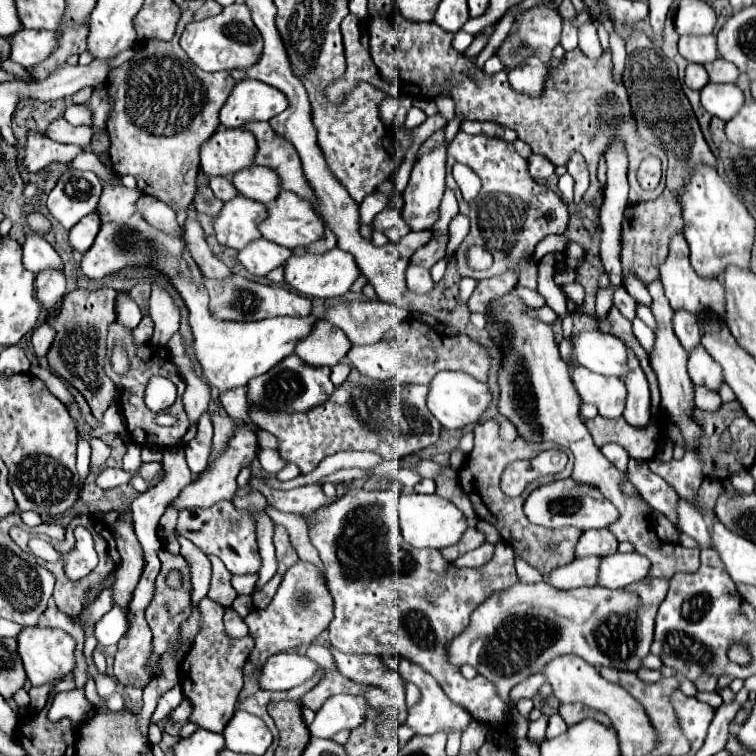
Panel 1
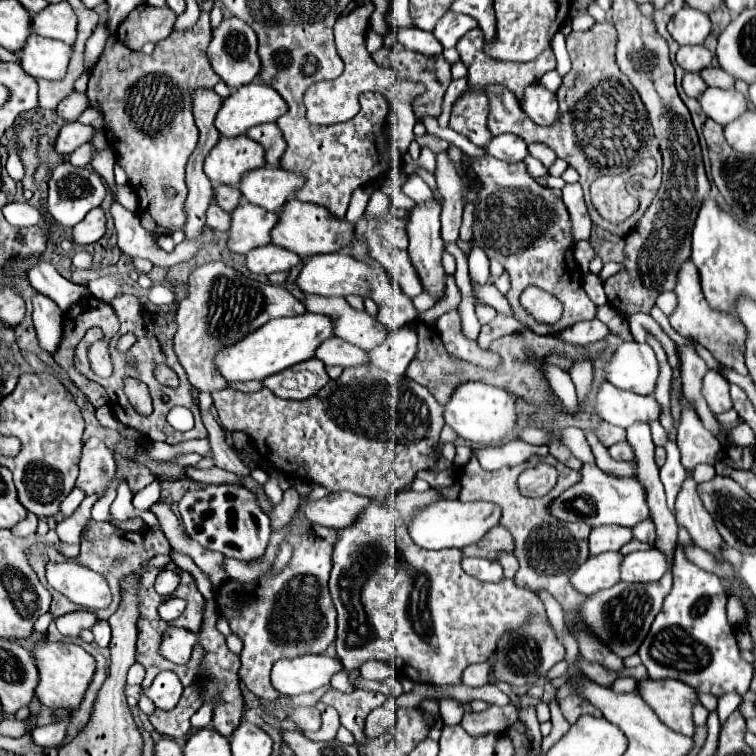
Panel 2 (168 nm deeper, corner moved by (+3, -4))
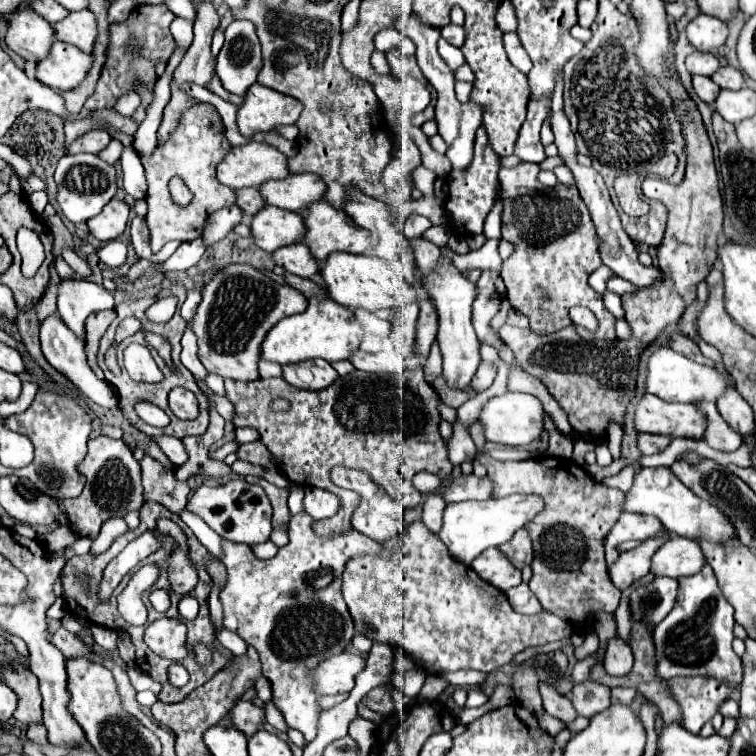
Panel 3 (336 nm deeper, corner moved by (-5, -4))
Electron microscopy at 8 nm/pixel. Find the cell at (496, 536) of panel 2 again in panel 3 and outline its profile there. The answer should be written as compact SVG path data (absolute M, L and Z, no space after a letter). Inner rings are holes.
M525 528L517 530L513 534L513 540L509 540L507 544L501 546L501 552L505 552L505 556L517 568L523 568L523 566L531 564L531 560L533 560L533 546L531 546L531 540L529 540L529 532Z

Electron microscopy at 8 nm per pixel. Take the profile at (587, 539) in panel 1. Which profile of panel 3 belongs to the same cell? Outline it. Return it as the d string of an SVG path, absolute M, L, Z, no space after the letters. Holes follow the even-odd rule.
M623 512L619 516L619 520L613 524L613 528L609 530L609 534L605 536L607 564L617 560L617 556L619 556L617 546L621 542L627 542L627 540L643 542L643 540L651 538L659 528L661 528L661 522L657 518L653 518L653 516L639 516L639 514Z

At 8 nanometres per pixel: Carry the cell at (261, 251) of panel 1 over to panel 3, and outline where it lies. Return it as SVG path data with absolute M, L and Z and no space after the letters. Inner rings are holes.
M295 242L295 244L275 250L273 262L301 278L313 278L313 276L317 278L317 274L319 274L319 264L311 256L309 248L305 248L305 244L301 244L301 242Z

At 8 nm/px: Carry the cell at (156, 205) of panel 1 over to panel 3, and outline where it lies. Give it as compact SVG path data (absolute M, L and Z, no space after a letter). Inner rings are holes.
M229 264L219 270L201 292L203 300L191 320L199 342L199 360L209 374L231 380L257 380L257 362L265 334L285 316L307 308L307 298L287 284L277 284L251 264Z

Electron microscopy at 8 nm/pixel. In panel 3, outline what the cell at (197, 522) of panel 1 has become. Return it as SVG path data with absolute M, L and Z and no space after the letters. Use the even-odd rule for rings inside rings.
M233 478L221 486L199 486L191 496L187 510L203 518L221 538L237 544L261 544L271 534L271 504L259 484L249 484L243 478Z

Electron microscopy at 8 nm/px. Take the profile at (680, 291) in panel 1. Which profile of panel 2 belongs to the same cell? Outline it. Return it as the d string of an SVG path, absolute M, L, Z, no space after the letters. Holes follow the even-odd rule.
M685 262L681 266L675 292L677 292L679 304L677 304L677 310L669 316L669 322L671 322L673 330L679 332L685 338L693 338L699 344L703 344L715 356L715 360L721 362L725 368L731 368L731 370L735 370L739 374L747 374L747 368L745 368L745 362L743 362L747 330L745 330L745 326L741 326L741 322L733 320L731 316L727 316L723 312L713 310L707 304L707 300L705 300L705 296L701 292L699 272L697 272L697 268L695 268L693 262Z

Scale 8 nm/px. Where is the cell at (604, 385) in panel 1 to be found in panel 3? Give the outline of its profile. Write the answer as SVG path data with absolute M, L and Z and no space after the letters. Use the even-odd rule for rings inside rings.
M643 394L635 404L635 430L675 438L703 438L707 418L695 404L671 404Z

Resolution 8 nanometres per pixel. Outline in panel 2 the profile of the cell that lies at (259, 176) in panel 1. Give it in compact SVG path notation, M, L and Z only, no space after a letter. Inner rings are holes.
M257 168L253 172L247 172L241 178L239 190L241 194L271 212L279 212L283 204L305 184L305 176L299 172L285 172L283 168Z

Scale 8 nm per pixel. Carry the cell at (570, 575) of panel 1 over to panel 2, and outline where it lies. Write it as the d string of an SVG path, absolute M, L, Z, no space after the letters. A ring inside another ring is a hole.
M605 552L589 556L589 560L573 574L573 586L583 594L595 594L621 582L621 552Z

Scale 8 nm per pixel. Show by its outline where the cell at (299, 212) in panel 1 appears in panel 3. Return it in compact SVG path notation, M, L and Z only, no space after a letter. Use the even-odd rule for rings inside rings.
M319 200L317 204L311 204L303 212L303 222L305 222L305 234L301 242L311 250L317 262L323 262L331 252L363 254L371 246L371 232L357 228L357 224L353 224L353 220L349 220L349 216L343 210L337 210L323 200Z

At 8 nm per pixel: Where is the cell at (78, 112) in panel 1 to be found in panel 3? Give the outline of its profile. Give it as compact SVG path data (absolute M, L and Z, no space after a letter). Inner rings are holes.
M129 92L127 96L123 96L123 98L117 100L117 104L113 106L113 110L117 110L123 116L131 116L139 104L141 104L141 98L135 92Z

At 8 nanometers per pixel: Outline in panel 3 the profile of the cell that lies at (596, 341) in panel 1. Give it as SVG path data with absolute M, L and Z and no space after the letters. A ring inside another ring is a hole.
M657 348L651 352L647 360L647 392L659 396L665 402L689 402L695 404L699 400L715 402L721 392L727 388L727 382L709 366L701 366L693 360L687 360L683 354L673 352L671 348Z

